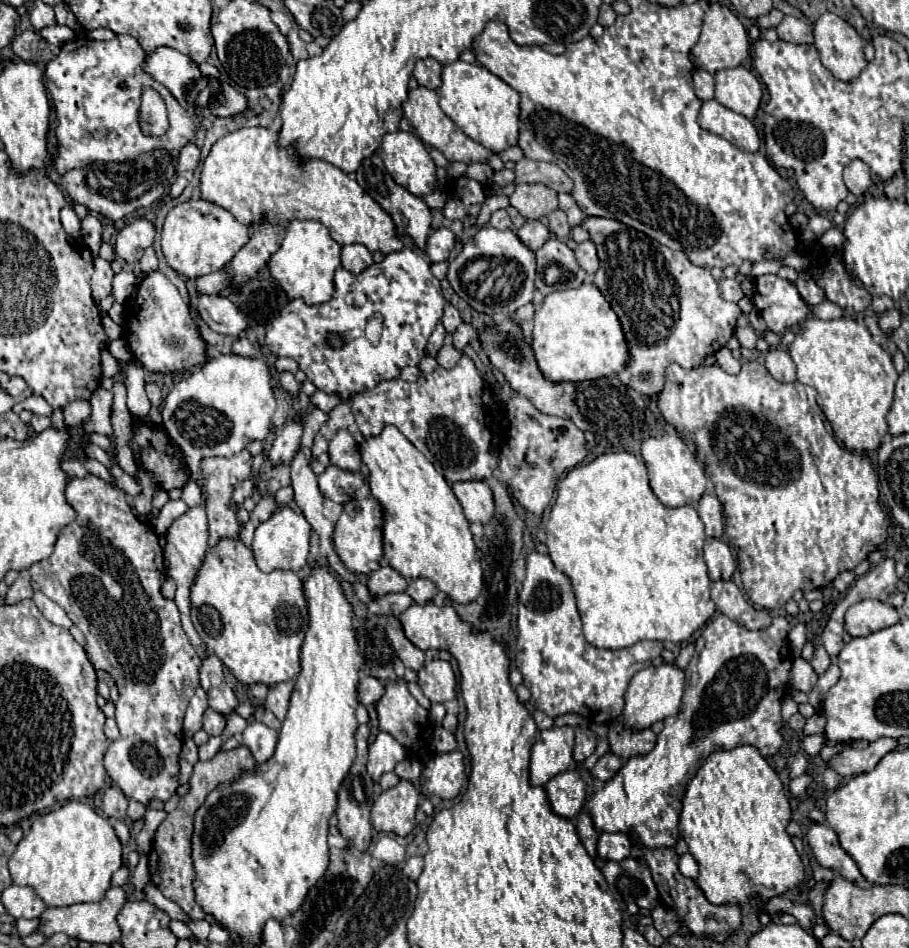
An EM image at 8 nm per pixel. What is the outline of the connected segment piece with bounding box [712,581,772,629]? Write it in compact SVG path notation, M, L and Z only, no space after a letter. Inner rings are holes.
M714 581L712 601L720 613L732 617L732 621L746 629L766 629L772 623L770 613L766 609L754 609L734 581Z

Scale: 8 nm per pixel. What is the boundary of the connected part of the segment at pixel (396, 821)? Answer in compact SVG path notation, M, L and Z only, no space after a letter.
M400 779L398 785L390 787L374 801L370 813L374 829L406 837L416 825L414 817L420 797L422 795L412 781Z

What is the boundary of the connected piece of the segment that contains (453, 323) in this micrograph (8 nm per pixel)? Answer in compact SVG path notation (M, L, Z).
M446 305L446 309L444 309L444 317L442 317L442 323L444 323L444 327L446 327L448 333L454 333L456 327L462 323L462 317L460 317L458 309L452 307L452 305Z

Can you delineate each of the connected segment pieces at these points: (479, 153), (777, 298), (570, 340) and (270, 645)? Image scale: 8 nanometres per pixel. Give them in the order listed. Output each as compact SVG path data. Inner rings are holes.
M414 87L408 91L406 101L402 103L402 111L404 117L408 119L410 127L416 131L416 135L430 147L438 149L440 153L444 153L444 157L448 161L464 161L464 163L474 163L474 161L486 161L490 157L490 151L486 147L482 147L480 143L472 141L468 135L462 133L462 129L458 129L454 125L454 121L450 117L444 115L444 111L438 105L438 91L428 89L428 87Z
M760 275L754 279L754 285L756 285L756 291L754 291L752 303L760 311L760 315L764 317L770 331L784 335L786 331L794 329L806 317L806 313L808 313L806 301L800 297L800 293L792 281L780 279L778 275Z
M582 283L580 287L566 291L552 291L544 297L542 307L534 315L532 347L544 377L548 377L550 381L588 381L588 379L618 375L630 359L628 341L624 337L620 319L616 311L610 307L608 299L594 283Z
M238 537L220 539L206 551L190 589L192 623L206 647L244 683L274 685L300 673L300 645L308 631L302 579L294 571L262 573L252 549Z

